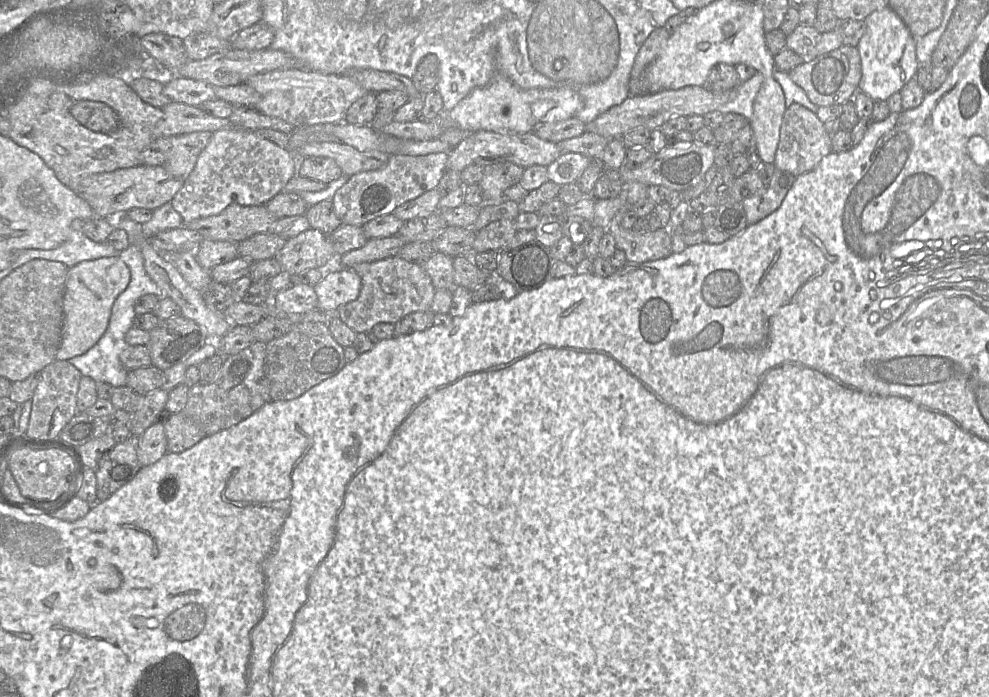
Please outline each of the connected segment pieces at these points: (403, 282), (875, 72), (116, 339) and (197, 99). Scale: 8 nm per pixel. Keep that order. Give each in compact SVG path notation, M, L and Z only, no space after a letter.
M393 256L356 264L352 269L361 278L360 294L356 300L340 306L336 315L356 333L371 331L378 323L396 324L414 312L430 311L436 289L422 265Z
M889 6L872 12L864 22L865 32L857 45L861 58L858 91L873 101L887 101L891 95L901 91L920 66L916 56L916 41L903 20Z
M130 244L128 248L119 252L118 256L130 270L130 282L127 288L115 300L107 329L100 340L86 353L68 360L83 376L92 378L96 383L108 383L114 388L126 385L128 371L121 364L120 354L129 346L125 341L125 335L133 327L136 316L134 311L136 300L146 294L153 294L159 298L164 297L160 288L146 272L139 247Z
M175 77L164 83L164 93L171 102L195 107L204 102L216 99L214 86L201 80Z

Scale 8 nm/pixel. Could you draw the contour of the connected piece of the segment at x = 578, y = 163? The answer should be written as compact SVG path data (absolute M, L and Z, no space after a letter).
M562 153L547 166L548 180L559 186L577 182L592 160L579 153Z

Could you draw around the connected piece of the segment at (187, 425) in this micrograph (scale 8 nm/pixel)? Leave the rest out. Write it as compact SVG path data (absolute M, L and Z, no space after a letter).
M183 413L169 414L164 422L167 453L181 453L207 437L202 429Z

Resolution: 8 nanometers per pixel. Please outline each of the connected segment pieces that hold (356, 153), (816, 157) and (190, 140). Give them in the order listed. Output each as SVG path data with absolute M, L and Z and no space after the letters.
M310 142L302 145L298 153L304 157L318 156L335 160L342 175L355 174L383 168L392 155L381 151L361 152L356 148L339 142Z
M798 103L788 106L780 127L780 138L774 159L775 168L800 176L815 168L832 152L831 135L815 113Z
M198 131L171 137L171 149L162 165L174 178L185 181L210 141L212 132Z

